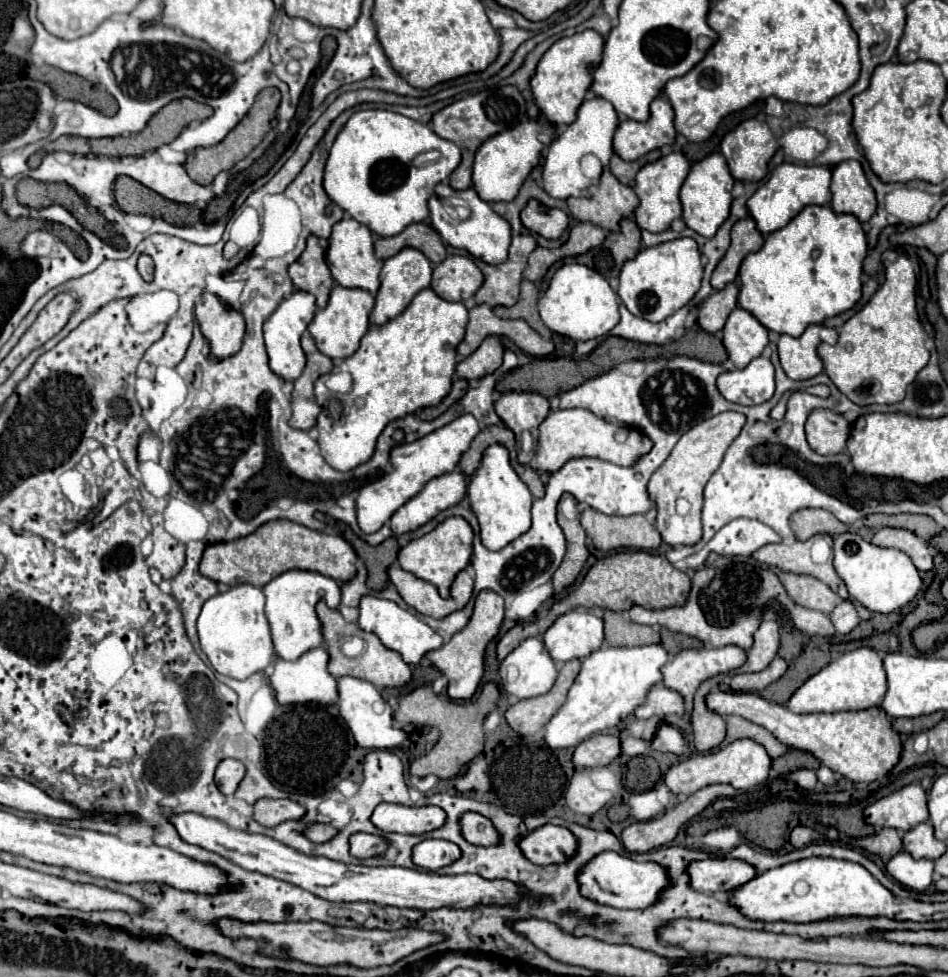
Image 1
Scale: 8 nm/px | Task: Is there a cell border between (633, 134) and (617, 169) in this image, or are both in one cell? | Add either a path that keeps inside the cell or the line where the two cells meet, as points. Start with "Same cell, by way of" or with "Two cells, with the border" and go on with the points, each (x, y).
Two cells, with the border (615, 153), (622, 160), (634, 161), (652, 150), (660, 149)

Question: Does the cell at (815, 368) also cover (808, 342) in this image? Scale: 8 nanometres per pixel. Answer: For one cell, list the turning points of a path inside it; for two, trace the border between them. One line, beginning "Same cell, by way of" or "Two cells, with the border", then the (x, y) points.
Same cell, by way of (810, 355)

